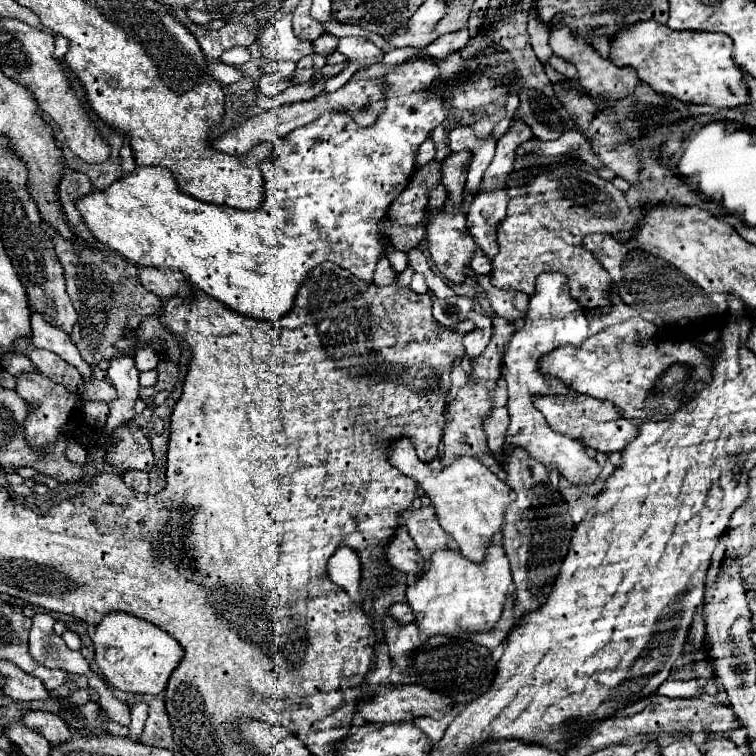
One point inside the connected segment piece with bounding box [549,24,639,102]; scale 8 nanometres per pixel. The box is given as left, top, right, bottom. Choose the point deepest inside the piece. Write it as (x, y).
(600, 77)

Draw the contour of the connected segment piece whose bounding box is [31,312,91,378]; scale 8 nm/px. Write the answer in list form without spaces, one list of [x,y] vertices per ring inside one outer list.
[[[33,312],[31,314],[31,330],[33,330],[31,332],[33,346],[59,354],[65,362],[73,364],[81,372],[83,378],[91,378],[91,366],[79,356],[79,350],[75,348],[71,338],[61,328],[55,328],[51,322],[47,322],[43,314]]]

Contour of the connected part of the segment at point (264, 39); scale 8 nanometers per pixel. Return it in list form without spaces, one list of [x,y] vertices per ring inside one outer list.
[[[285,12],[275,22],[269,22],[265,28],[259,28],[255,34],[259,52],[269,60],[293,60],[299,62],[303,56],[313,52],[311,42],[299,40],[291,28],[291,12]]]

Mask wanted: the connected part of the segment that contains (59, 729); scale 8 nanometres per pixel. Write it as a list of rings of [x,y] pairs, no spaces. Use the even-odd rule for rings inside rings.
[[[27,710],[23,714],[23,724],[27,724],[27,728],[45,736],[49,740],[49,744],[59,744],[59,742],[71,738],[69,728],[59,714],[51,714],[51,712],[43,712],[43,710]]]

